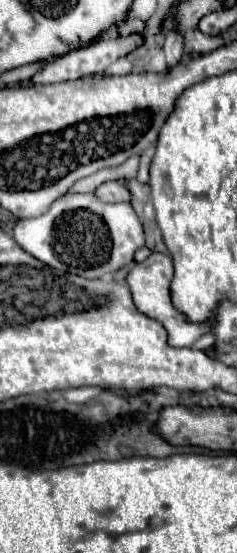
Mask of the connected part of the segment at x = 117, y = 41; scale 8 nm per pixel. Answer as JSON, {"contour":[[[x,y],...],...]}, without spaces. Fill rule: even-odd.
{"contour":[[[141,34],[101,38],[97,44],[91,44],[83,50],[71,50],[51,62],[47,62],[33,78],[31,84],[55,84],[65,80],[77,80],[87,74],[103,72],[117,58],[127,56],[129,52],[143,46]]]}

